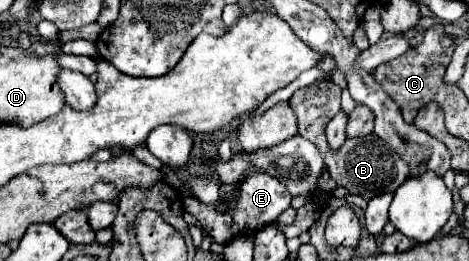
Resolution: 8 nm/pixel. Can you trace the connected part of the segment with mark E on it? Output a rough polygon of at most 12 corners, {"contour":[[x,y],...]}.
{"contour":[[242,179],[218,209],[196,197],[186,211],[216,243],[256,235],[290,207],[282,181]]}

